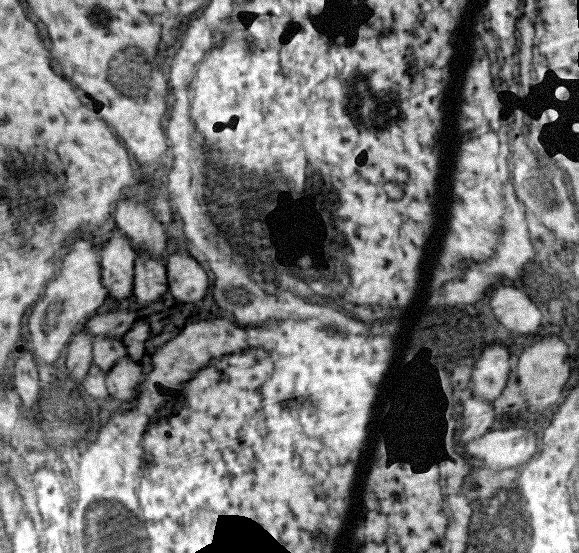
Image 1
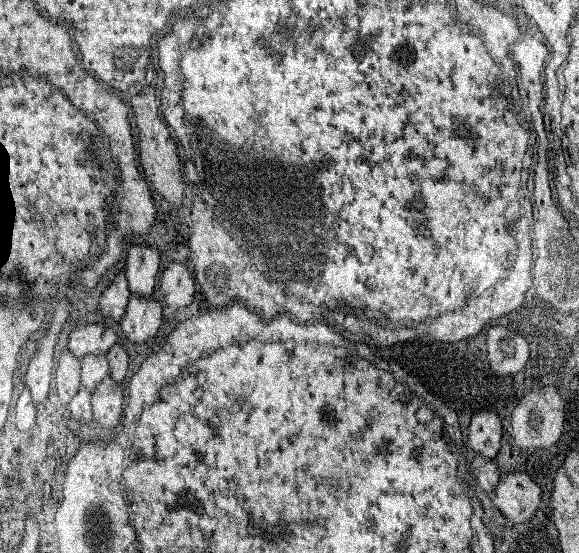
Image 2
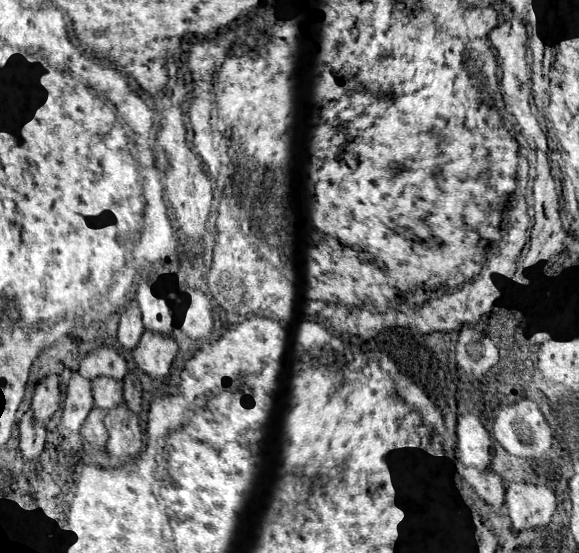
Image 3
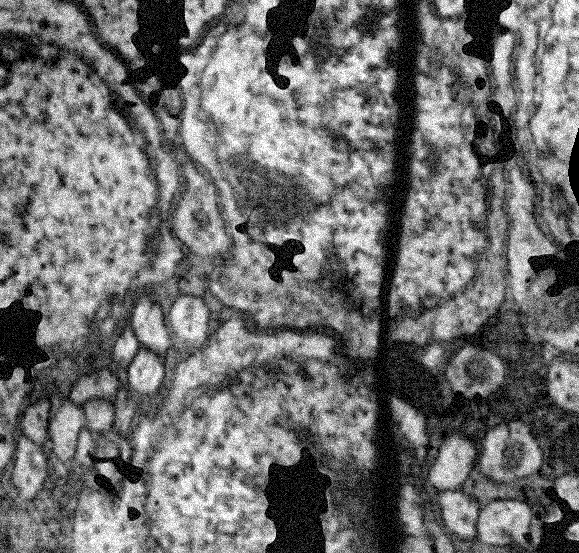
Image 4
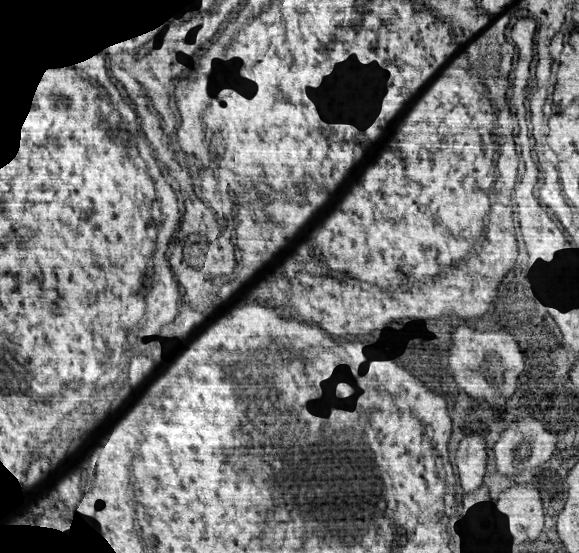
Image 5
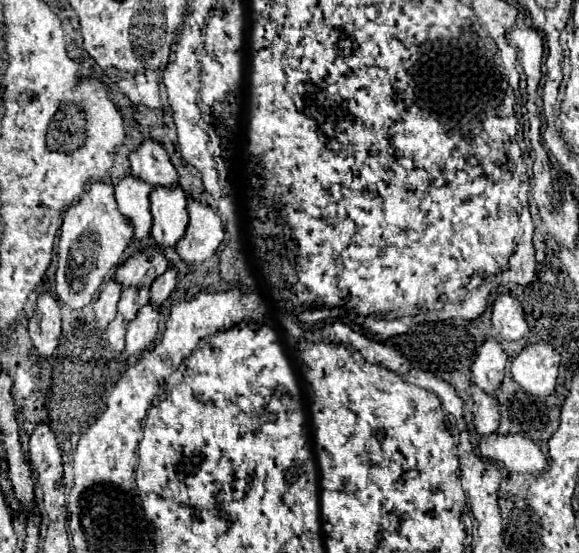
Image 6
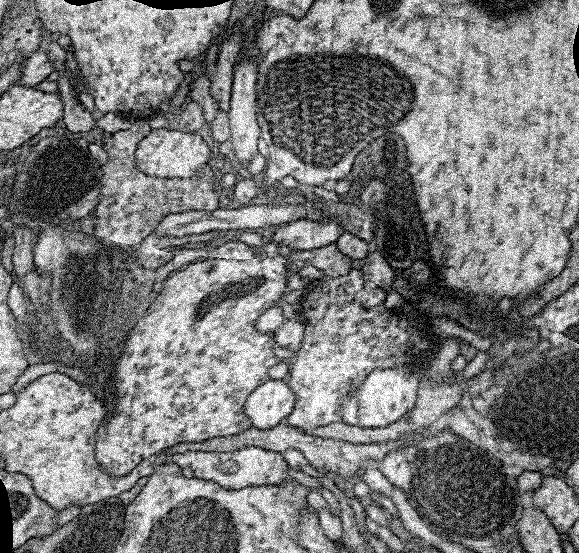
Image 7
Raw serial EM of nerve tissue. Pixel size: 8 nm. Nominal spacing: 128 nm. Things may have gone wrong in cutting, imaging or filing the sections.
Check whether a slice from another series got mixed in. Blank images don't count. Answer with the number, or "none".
7

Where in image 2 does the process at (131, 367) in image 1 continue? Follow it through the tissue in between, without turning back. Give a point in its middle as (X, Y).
(107, 401)

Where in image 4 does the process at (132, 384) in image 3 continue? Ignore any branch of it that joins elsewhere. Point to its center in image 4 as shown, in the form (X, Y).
(125, 405)

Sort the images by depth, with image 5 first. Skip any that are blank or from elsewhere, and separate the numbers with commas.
5, 4, 3, 2, 1, 6

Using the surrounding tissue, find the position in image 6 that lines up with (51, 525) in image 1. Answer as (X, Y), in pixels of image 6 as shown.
(44, 505)

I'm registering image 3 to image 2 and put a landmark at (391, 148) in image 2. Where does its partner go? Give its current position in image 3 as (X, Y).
(344, 145)

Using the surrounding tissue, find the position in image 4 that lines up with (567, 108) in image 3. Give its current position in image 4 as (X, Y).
(556, 113)

